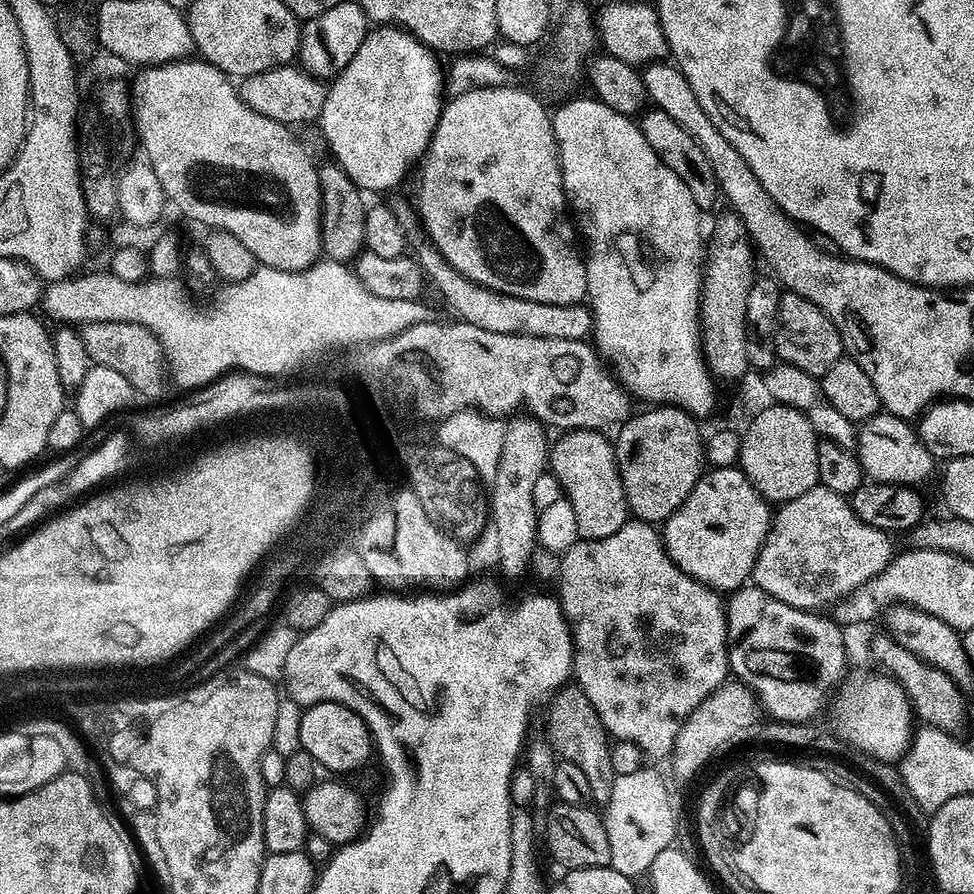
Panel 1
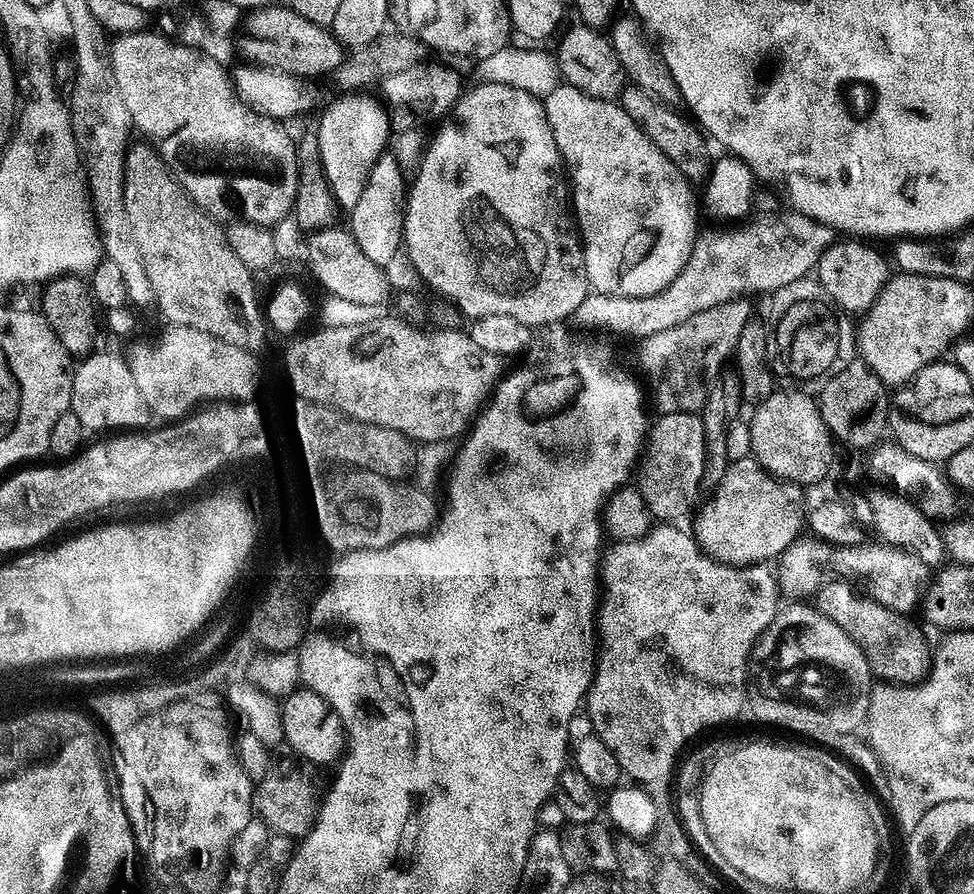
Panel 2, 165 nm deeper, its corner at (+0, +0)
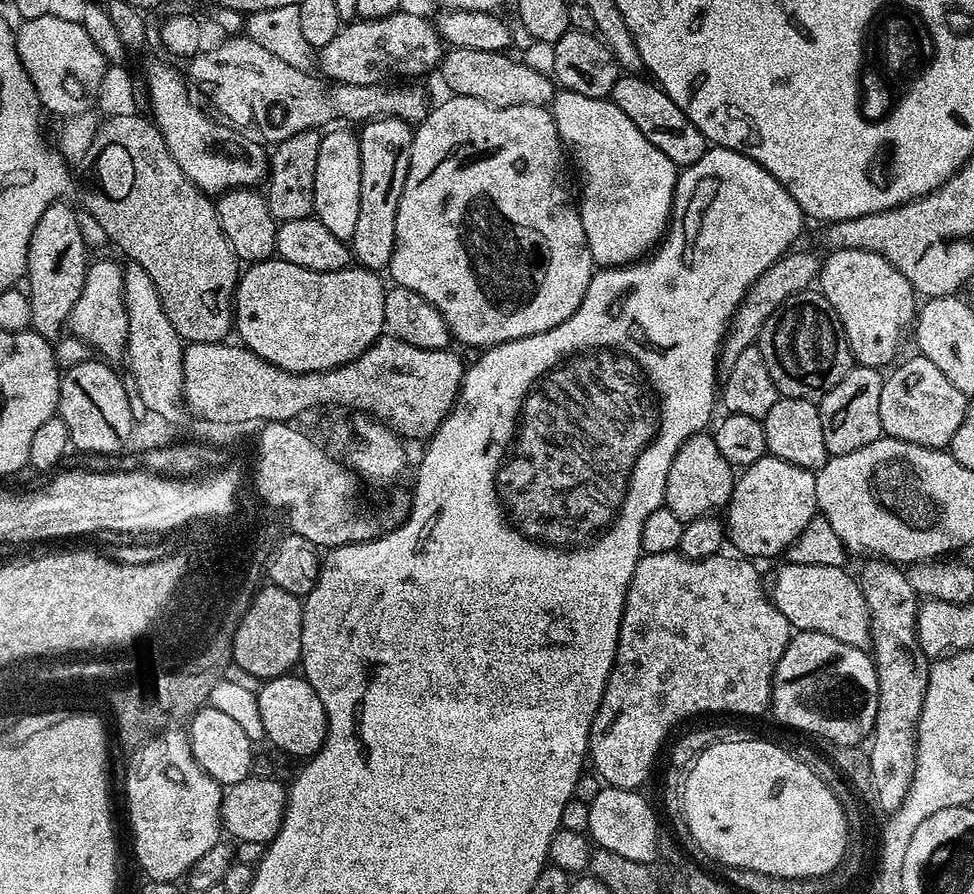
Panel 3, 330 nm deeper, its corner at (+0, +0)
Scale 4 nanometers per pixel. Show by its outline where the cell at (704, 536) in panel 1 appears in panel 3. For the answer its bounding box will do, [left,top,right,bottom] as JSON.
[726,454,817,558]

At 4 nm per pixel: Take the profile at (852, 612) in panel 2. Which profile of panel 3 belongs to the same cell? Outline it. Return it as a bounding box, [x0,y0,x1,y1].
[770,563,871,648]

